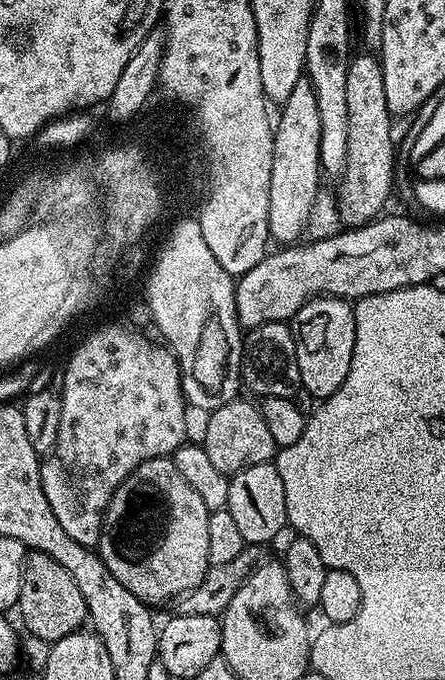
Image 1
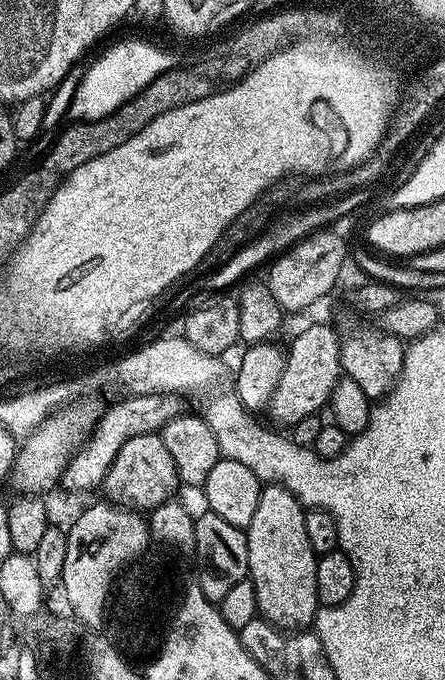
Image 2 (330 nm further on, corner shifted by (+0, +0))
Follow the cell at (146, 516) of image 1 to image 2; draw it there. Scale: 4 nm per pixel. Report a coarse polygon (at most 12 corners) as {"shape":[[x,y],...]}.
{"shape":[[159,434],[130,438],[102,485],[111,503],[151,510],[181,487]]}

